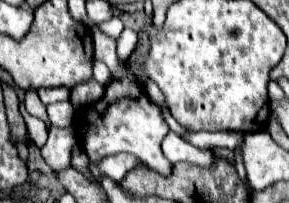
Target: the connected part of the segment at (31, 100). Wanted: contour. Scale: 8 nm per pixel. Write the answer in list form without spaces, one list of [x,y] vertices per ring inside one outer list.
[[[28,88],[28,90],[26,90],[24,106],[26,106],[26,110],[28,110],[32,116],[36,116],[36,118],[40,118],[40,120],[44,120],[44,122],[48,124],[48,118],[46,118],[46,106],[40,102],[40,98],[38,98],[38,94],[36,94],[34,88]]]

